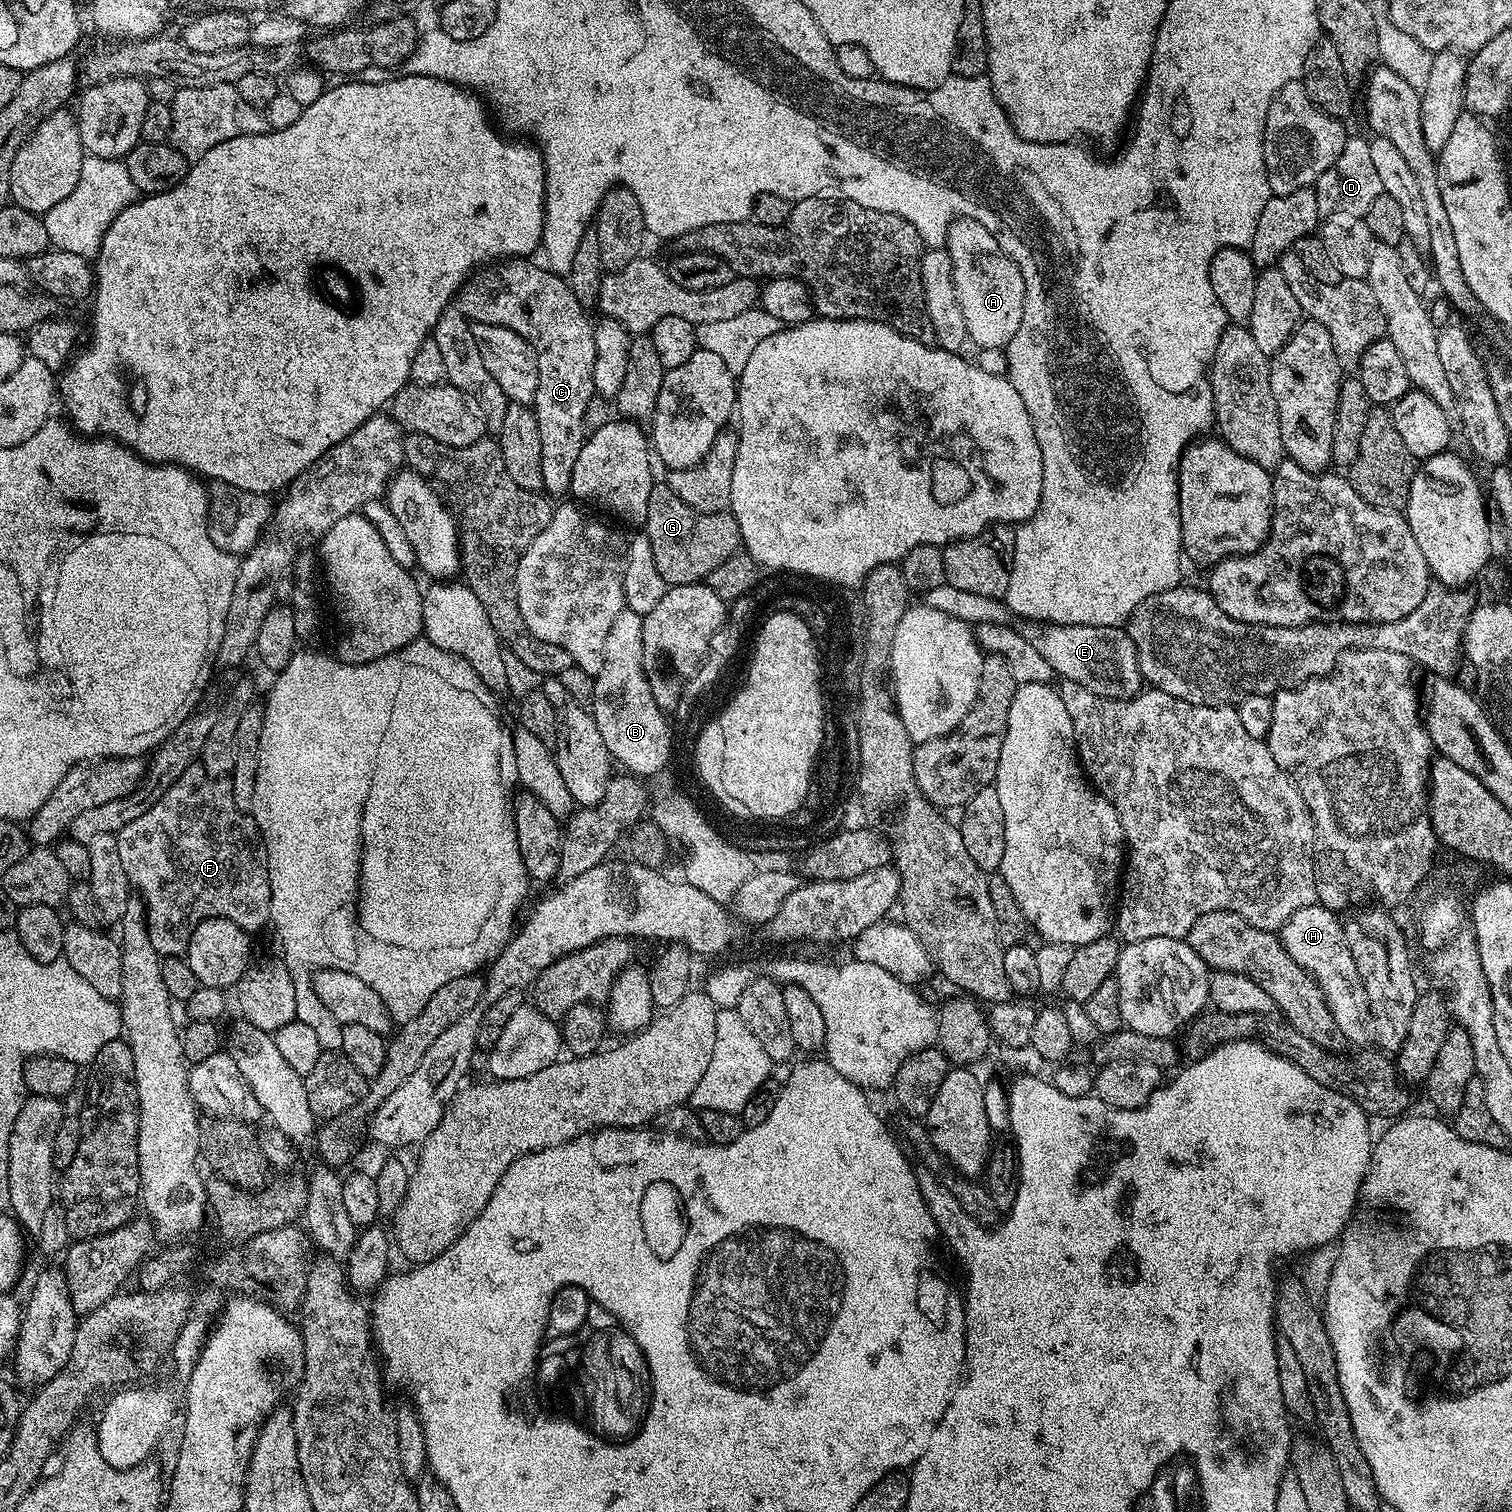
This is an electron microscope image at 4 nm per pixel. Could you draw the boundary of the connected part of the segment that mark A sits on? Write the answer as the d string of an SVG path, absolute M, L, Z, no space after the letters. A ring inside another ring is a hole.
M957 218L948 226L946 251L952 259L954 290L958 294L958 306L962 306L962 318L966 318L968 339L984 348L1003 349L1014 338L1024 313L1024 279L1020 268L1004 253L995 232L977 220Z

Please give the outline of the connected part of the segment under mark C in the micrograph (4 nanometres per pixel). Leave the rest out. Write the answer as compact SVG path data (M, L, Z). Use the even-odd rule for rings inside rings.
M513 258L497 263L487 270L477 271L475 275L464 281L464 286L460 289L454 304L470 322L506 326L514 330L535 352L538 366L538 390L534 401L534 411L538 418L538 434L542 434L543 491L552 497L569 491L570 478L574 474L574 462L578 462L578 454L582 454L582 446L586 439L583 419L587 404L596 390L594 334L592 333L594 324L591 319L588 321L584 317L587 316L586 310L580 305L578 298L574 298L567 279L553 272L543 263L540 265L531 264L532 262L528 258Z

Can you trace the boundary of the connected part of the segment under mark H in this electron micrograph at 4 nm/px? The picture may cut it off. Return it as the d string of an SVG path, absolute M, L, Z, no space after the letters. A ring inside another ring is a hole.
M1317 902L1298 910L1298 914L1278 929L1278 935L1286 954L1290 954L1290 958L1294 958L1294 962L1298 962L1298 966L1302 966L1318 982L1345 1041L1349 1045L1356 1044L1352 1046L1364 1046L1370 1040L1366 990L1362 986L1358 966L1354 966L1354 958L1346 946L1341 917L1336 916L1339 915L1333 909Z

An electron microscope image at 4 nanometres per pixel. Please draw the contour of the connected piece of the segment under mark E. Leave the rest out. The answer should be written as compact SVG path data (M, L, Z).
M1036 624L1028 632L1029 640L1035 649L1046 659L1055 675L1061 679L1076 682L1085 686L1092 694L1099 696L1127 697L1141 691L1142 677L1140 661L1136 658L1136 647L1123 627L1099 628L1098 626L1082 626L1081 624Z

